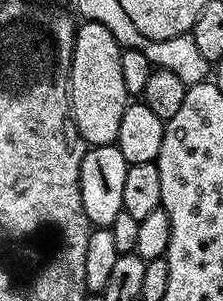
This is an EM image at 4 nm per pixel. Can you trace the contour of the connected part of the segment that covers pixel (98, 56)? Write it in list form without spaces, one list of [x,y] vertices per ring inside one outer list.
[[[88,20],[77,25],[70,59],[70,119],[78,127],[78,135],[87,145],[112,144],[120,134],[120,118],[124,118],[124,110],[128,103],[124,77],[120,71],[123,51],[122,45],[116,42],[116,38],[112,38],[111,32],[105,26],[100,26],[100,22]]]

